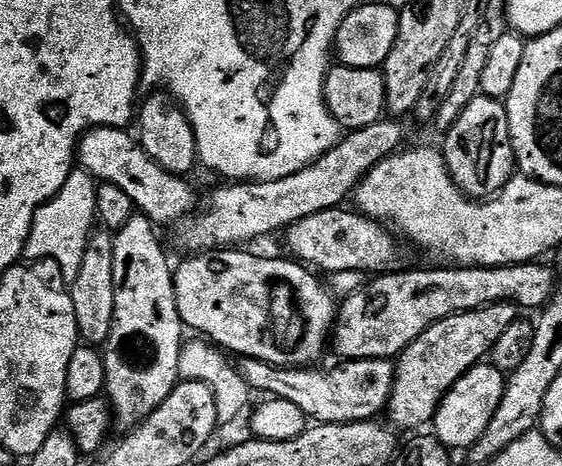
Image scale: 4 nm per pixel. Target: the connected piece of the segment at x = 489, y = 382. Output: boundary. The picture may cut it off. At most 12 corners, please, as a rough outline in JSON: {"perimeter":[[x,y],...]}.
{"perimeter":[[475,364],[442,398],[434,434],[467,450],[502,402],[505,373]]}

